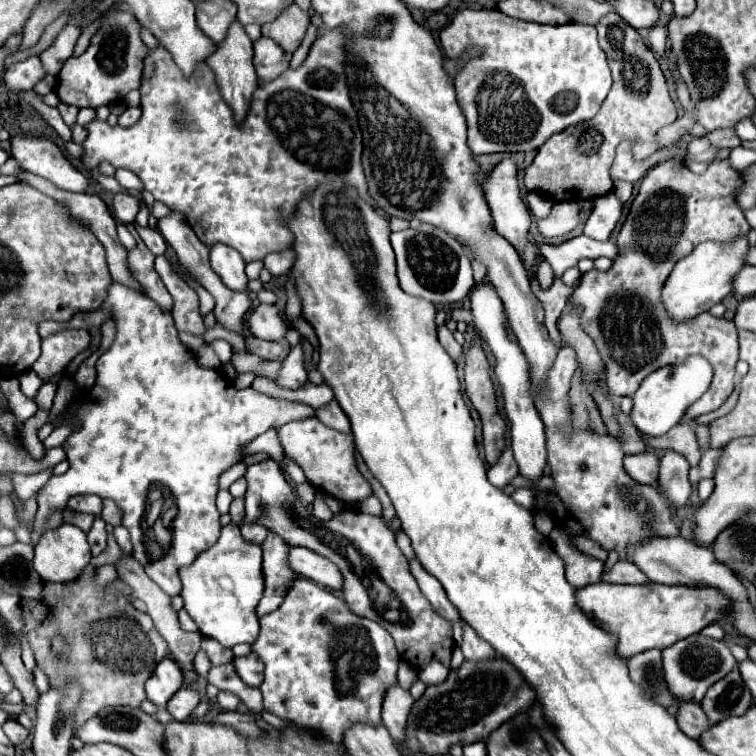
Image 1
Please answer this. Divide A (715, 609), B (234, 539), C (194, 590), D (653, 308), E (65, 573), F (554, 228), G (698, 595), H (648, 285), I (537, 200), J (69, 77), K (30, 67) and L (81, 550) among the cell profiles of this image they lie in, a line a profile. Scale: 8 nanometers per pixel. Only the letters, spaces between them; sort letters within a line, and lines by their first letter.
A G
B C
D H
E L
F
I
J
K

